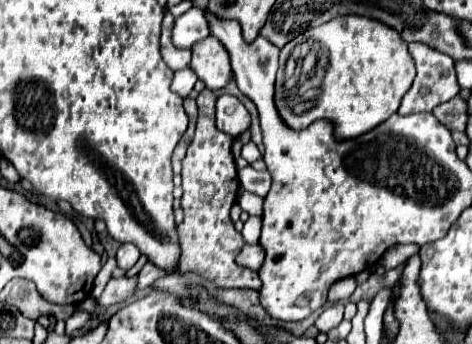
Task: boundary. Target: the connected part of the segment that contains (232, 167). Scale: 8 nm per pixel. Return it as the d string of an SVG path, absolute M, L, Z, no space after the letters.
M204 89L198 99L198 125L188 153L182 161L182 211L184 221L178 225L180 235L180 259L178 273L198 273L218 287L248 287L260 289L260 277L256 271L236 263L238 253L244 247L244 237L234 229L230 219L230 207L238 199L240 179L238 167L232 155L232 137L224 135L214 125L214 103L216 95Z

